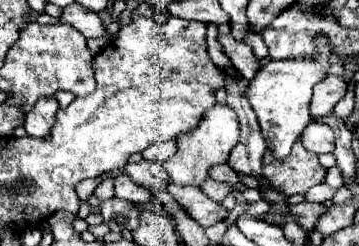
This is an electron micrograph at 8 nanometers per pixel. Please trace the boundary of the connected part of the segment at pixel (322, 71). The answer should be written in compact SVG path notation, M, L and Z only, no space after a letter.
M317 33L313 43L317 47L315 57L293 57L285 61L269 61L249 83L249 91L247 91L249 103L259 119L267 147L273 149L273 153L279 159L289 155L293 143L299 139L303 129L311 123L309 105L313 97L313 87L327 77L331 43L329 39L325 39L325 33Z

